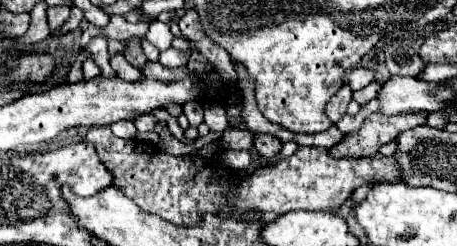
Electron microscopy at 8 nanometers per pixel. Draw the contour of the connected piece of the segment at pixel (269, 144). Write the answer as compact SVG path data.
M257 134L254 135L254 146L258 154L262 154L266 158L274 158L280 152L282 142L276 136L270 136L270 134Z

